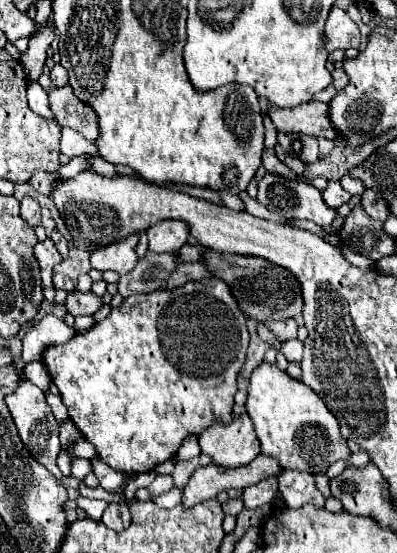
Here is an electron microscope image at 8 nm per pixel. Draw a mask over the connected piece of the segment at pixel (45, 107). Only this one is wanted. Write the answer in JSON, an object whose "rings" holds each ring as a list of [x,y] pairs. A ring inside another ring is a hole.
{"rings":[[[31,81],[27,85],[27,97],[29,97],[29,107],[33,113],[41,115],[47,121],[53,121],[53,113],[49,111],[49,103],[47,103],[47,93],[39,87],[37,81]]]}

